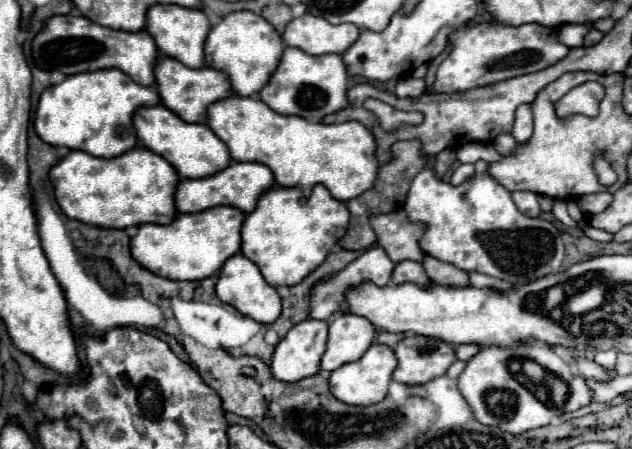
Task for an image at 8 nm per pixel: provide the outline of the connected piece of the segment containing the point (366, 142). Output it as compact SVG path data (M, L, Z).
M236 95L212 103L206 125L226 143L234 161L268 165L280 187L308 187L310 193L314 185L322 183L334 199L350 201L372 189L378 175L374 135L358 121L340 125L312 123L298 115L274 113L260 99Z

